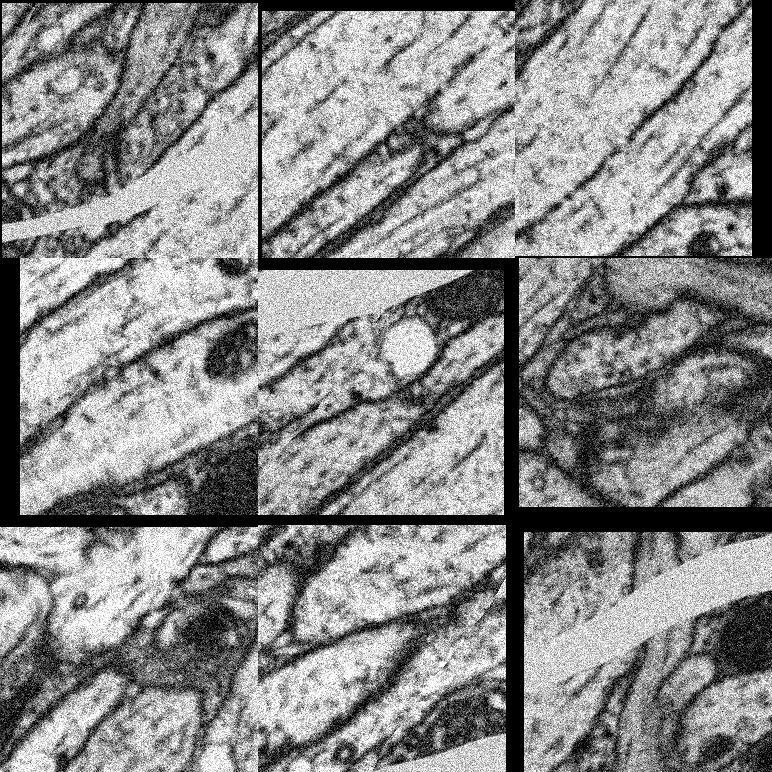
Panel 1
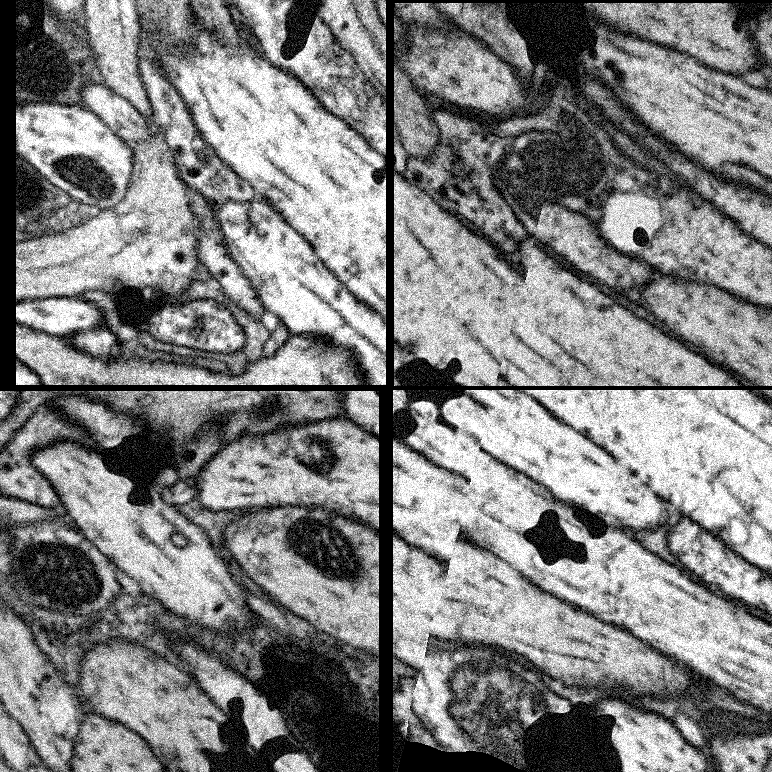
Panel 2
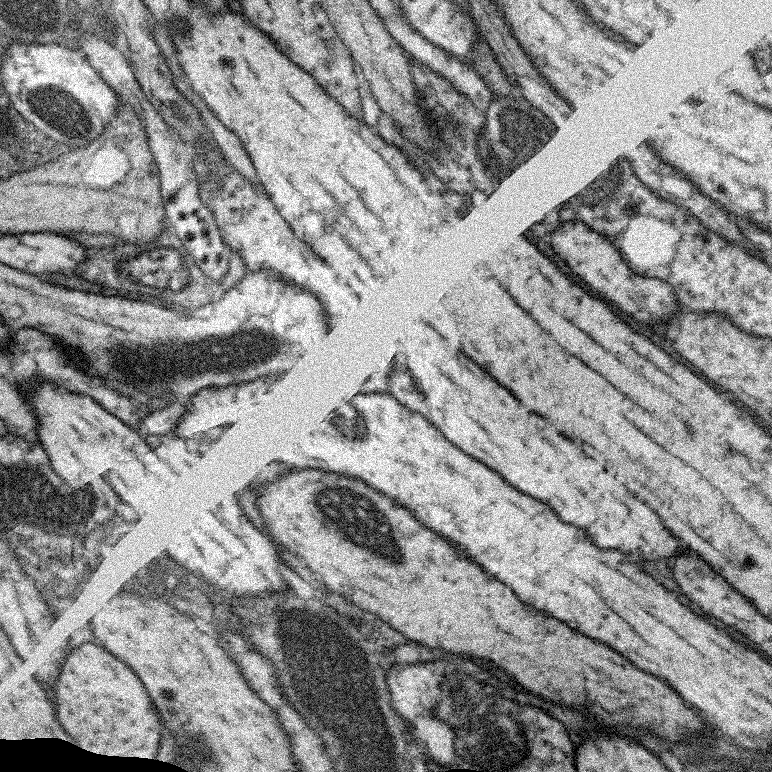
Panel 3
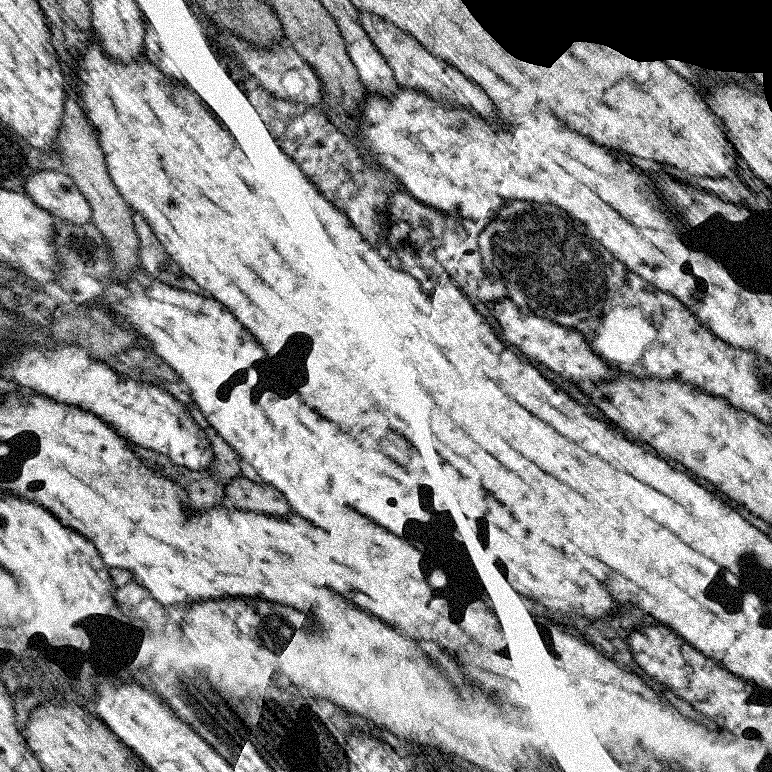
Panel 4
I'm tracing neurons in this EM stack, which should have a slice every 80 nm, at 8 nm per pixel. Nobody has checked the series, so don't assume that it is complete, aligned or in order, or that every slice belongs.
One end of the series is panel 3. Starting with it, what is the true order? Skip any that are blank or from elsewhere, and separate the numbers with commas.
3, 2, 1, 4

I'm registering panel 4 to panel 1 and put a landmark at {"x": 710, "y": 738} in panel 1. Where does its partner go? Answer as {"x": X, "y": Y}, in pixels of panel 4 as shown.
{"x": 46, "y": 256}

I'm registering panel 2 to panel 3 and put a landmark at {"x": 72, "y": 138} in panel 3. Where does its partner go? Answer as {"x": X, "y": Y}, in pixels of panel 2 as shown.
{"x": 99, "y": 200}

